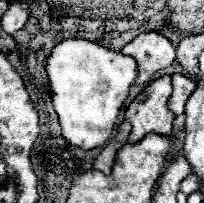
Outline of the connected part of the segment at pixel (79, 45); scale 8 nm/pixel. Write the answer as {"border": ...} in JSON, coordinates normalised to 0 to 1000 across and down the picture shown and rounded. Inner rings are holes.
{"border":[[[309,197],[230,296],[230,374],[309,680],[358,719],[456,739],[544,680],[583,542],[672,394],[672,305],[436,197]]]}

